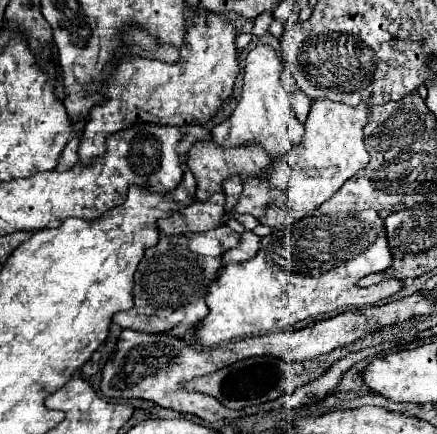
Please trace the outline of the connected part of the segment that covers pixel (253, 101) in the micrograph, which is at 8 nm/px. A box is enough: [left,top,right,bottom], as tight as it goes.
[212,45,304,159]

